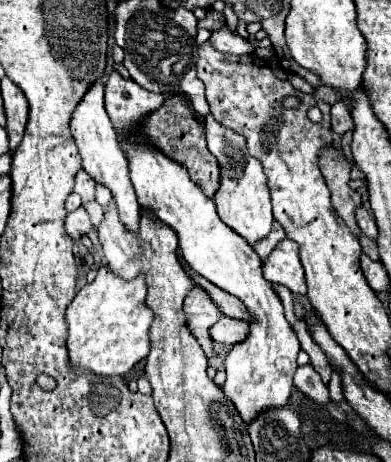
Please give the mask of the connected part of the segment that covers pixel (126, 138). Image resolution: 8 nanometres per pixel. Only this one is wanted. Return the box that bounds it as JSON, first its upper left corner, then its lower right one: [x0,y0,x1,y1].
[105,72,301,424]

